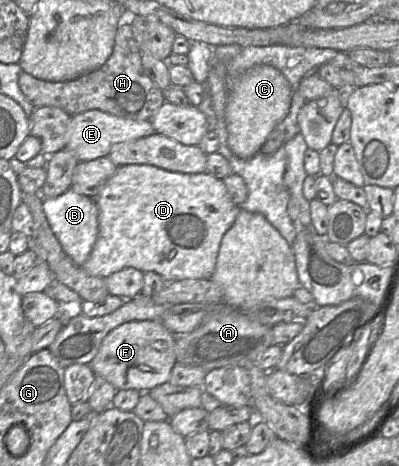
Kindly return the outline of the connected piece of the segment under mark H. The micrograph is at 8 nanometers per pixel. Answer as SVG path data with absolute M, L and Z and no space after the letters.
M129 21L119 26L113 53L98 70L62 82L41 80L22 70L18 83L23 94L35 107L59 107L71 116L96 109L132 120L151 120L166 102L161 88L144 71L141 48Z

